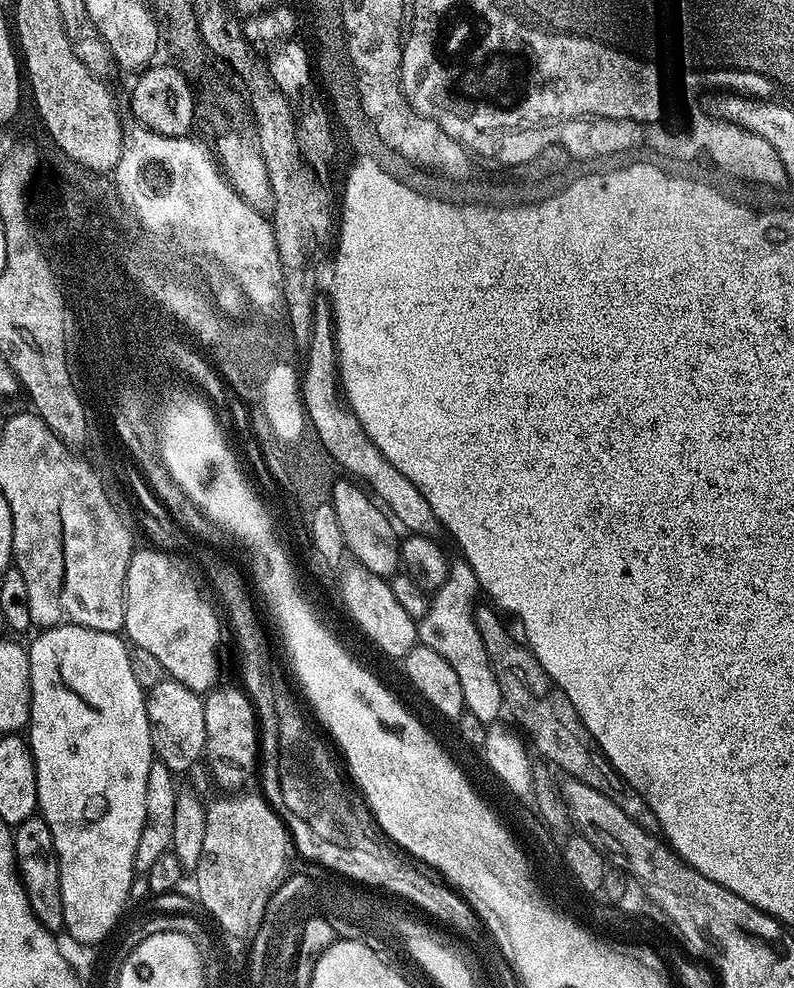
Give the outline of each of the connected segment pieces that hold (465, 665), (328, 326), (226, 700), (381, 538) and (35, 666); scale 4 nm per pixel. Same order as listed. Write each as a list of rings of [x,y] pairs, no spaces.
[[[463,558],[453,559],[448,566],[446,582],[442,582],[442,586],[431,593],[425,616],[418,620],[418,640],[450,662],[458,683],[462,685],[466,712],[489,726],[501,719],[505,707],[502,690],[498,690],[498,678],[494,678],[494,670],[486,654],[486,646],[482,646],[482,634],[478,634],[474,615],[476,592],[476,575],[468,561]]]
[[[320,312],[320,328],[310,328],[310,343],[306,351],[308,362],[306,358],[306,373],[302,378],[302,404],[304,408],[308,407],[308,416],[320,435],[319,447],[328,451],[335,463],[348,471],[345,473],[349,477],[367,485],[371,495],[391,513],[395,523],[405,533],[439,537],[442,525],[430,502],[426,502],[418,486],[414,486],[414,482],[410,482],[410,478],[406,478],[406,474],[402,474],[402,470],[398,470],[398,466],[390,462],[390,458],[386,458],[382,450],[378,450],[375,439],[369,436],[367,428],[362,426],[358,413],[349,406],[344,396],[340,395],[340,378],[337,369],[336,372],[332,369],[332,363],[335,360],[337,363],[338,360],[334,339],[334,316],[324,316],[324,312]]]
[[[217,686],[203,697],[206,714],[206,756],[208,760],[216,760],[216,768],[212,772],[220,772],[224,780],[249,779],[256,768],[258,717],[247,692],[236,688]]]
[[[337,479],[332,485],[331,504],[334,506],[334,514],[338,514],[338,526],[342,526],[345,549],[356,559],[355,563],[359,567],[376,576],[389,578],[401,567],[401,537],[396,536],[397,525],[390,519],[389,513],[355,479],[343,479]]]
[[[60,624],[56,628],[43,629],[32,640],[32,645],[27,645],[28,661],[30,662],[30,690],[32,691],[32,705],[30,706],[30,714],[28,715],[28,727],[26,729],[26,739],[32,748],[32,757],[34,758],[34,766],[36,767],[36,781],[38,782],[38,790],[36,791],[36,802],[38,805],[39,815],[43,816],[46,826],[50,826],[50,834],[54,838],[54,850],[56,857],[60,860],[60,897],[62,898],[62,910],[64,911],[64,928],[75,937],[79,937],[80,941],[88,943],[98,942],[99,936],[104,936],[104,932],[108,932],[109,924],[116,920],[116,913],[120,912],[120,904],[124,904],[125,893],[132,891],[132,877],[136,875],[136,851],[138,850],[138,838],[142,838],[142,826],[146,822],[146,774],[150,774],[150,766],[154,759],[152,753],[152,740],[154,741],[154,729],[152,723],[148,721],[148,702],[146,699],[145,685],[140,685],[140,680],[136,677],[136,672],[132,669],[132,656],[128,653],[129,645],[125,643],[117,633],[103,632],[102,630],[94,630],[86,626],[78,626],[77,624]]]

